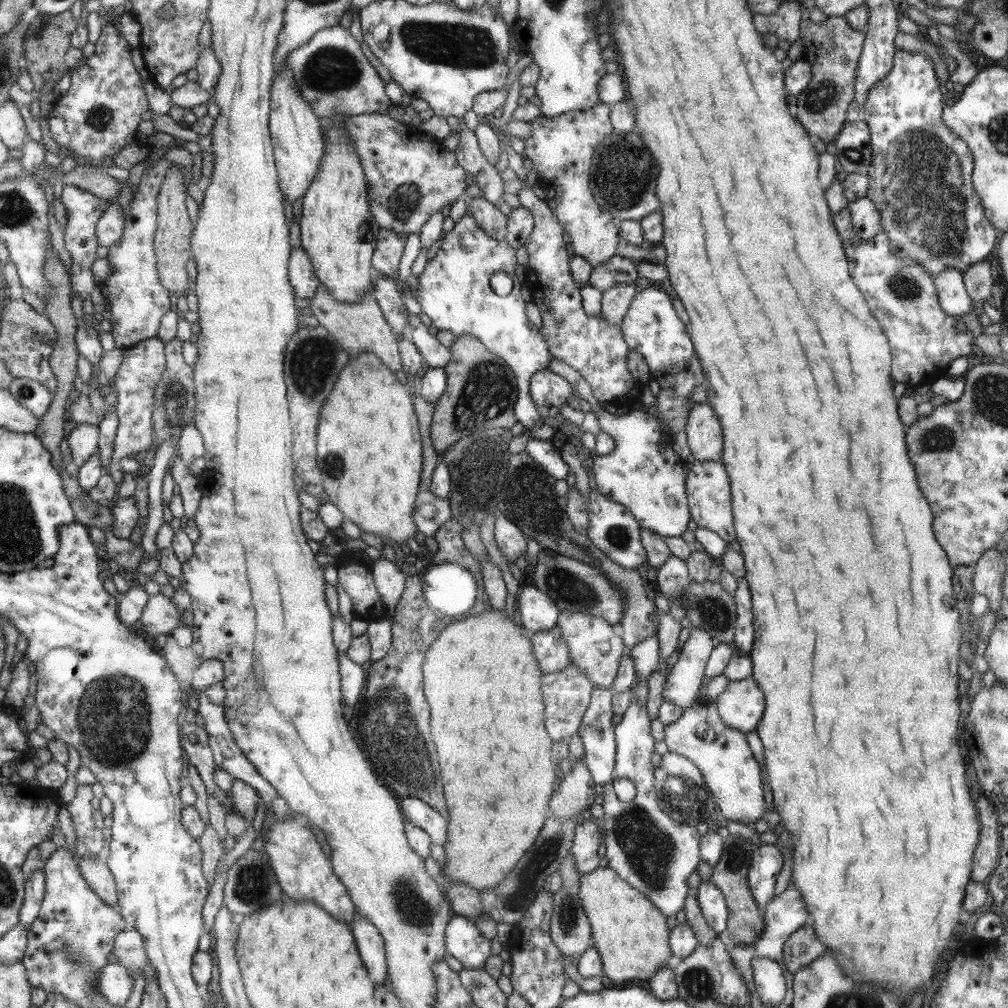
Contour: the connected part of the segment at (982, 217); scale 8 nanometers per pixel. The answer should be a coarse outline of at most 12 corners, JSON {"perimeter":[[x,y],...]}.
{"perimeter":[[924,53],[869,92],[866,196],[936,276],[996,247]]}

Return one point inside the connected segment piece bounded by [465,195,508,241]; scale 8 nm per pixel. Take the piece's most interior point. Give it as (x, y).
(493, 222)

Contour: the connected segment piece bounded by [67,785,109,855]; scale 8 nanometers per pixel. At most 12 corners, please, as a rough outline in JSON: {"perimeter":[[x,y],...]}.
{"perimeter":[[80,785],[67,807],[79,841],[90,853],[104,850],[109,833],[94,820],[94,786]]}

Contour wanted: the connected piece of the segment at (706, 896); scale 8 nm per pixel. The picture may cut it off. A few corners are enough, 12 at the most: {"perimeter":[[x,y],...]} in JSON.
{"perimeter":[[711,881],[697,888],[698,904],[710,928],[727,929],[724,893]]}

